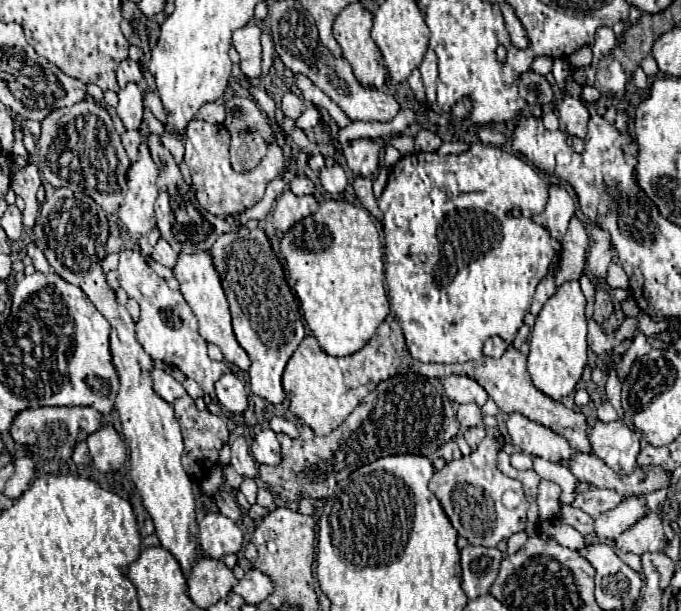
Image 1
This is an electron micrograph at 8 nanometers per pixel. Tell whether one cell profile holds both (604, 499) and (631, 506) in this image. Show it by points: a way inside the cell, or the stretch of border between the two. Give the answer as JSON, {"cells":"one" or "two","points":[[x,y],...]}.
{"cells":"two","points":[[594,518],[598,517],[598,515],[601,515],[602,513],[605,513],[606,511],[611,511],[612,509],[615,509],[625,498]]}

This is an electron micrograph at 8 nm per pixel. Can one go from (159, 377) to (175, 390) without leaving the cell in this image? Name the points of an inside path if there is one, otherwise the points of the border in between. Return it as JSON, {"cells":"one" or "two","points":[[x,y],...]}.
{"cells":"one","points":[[175,386]]}

